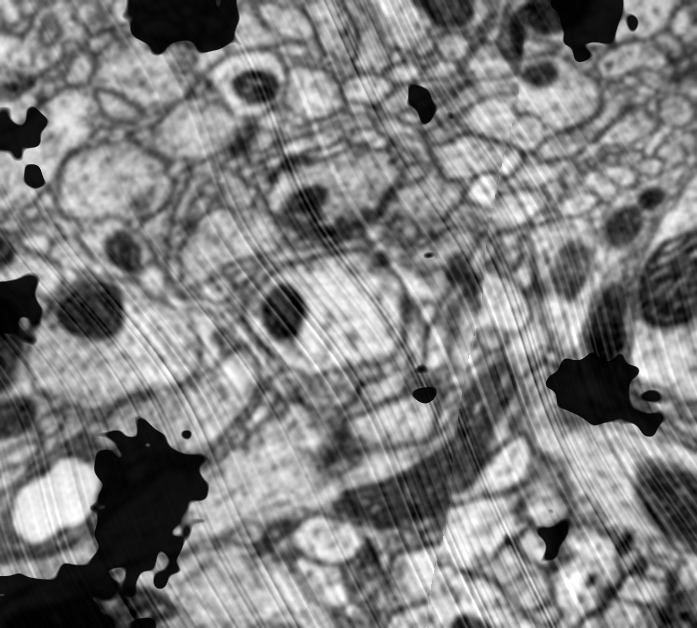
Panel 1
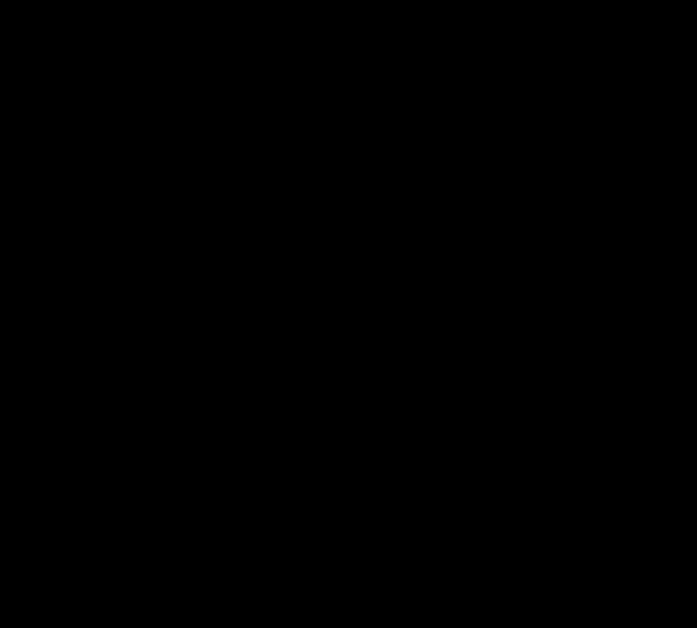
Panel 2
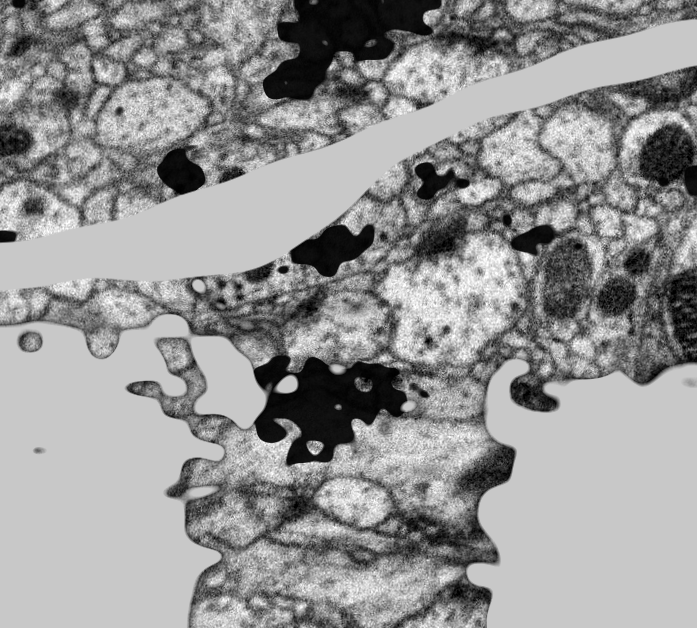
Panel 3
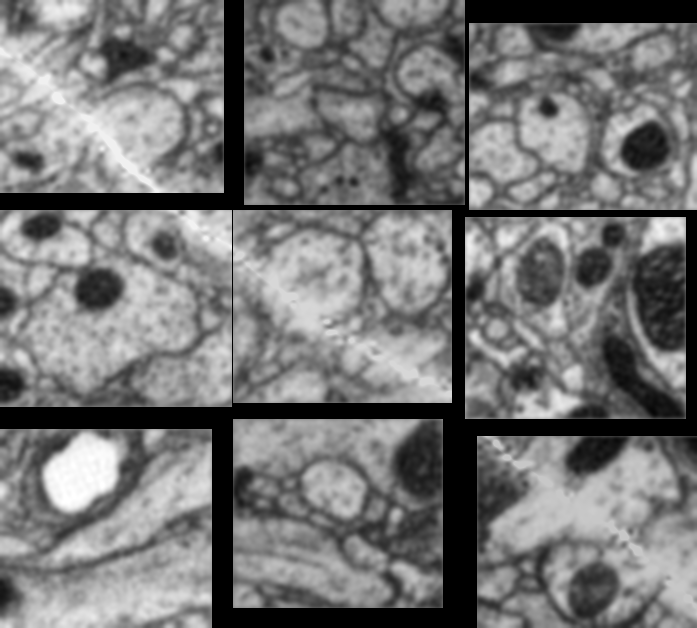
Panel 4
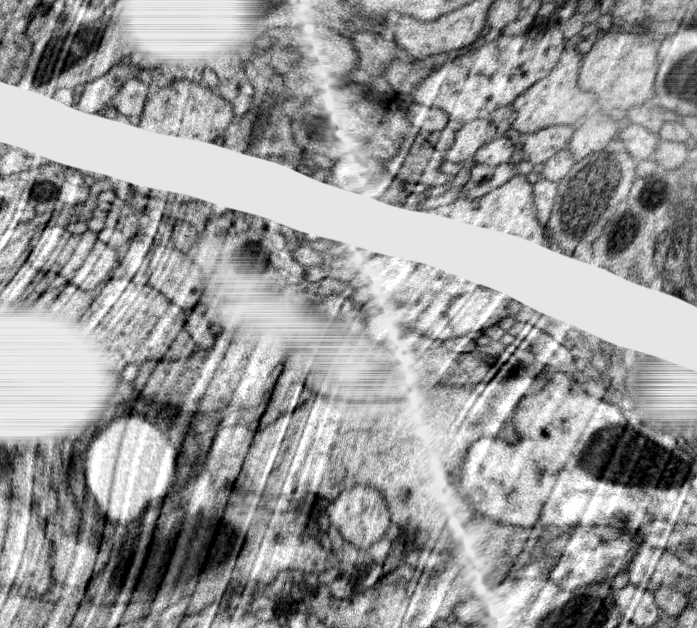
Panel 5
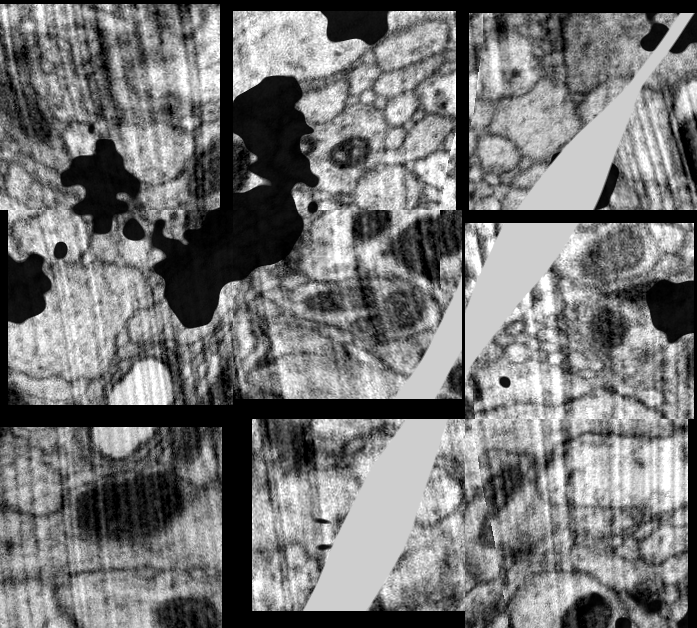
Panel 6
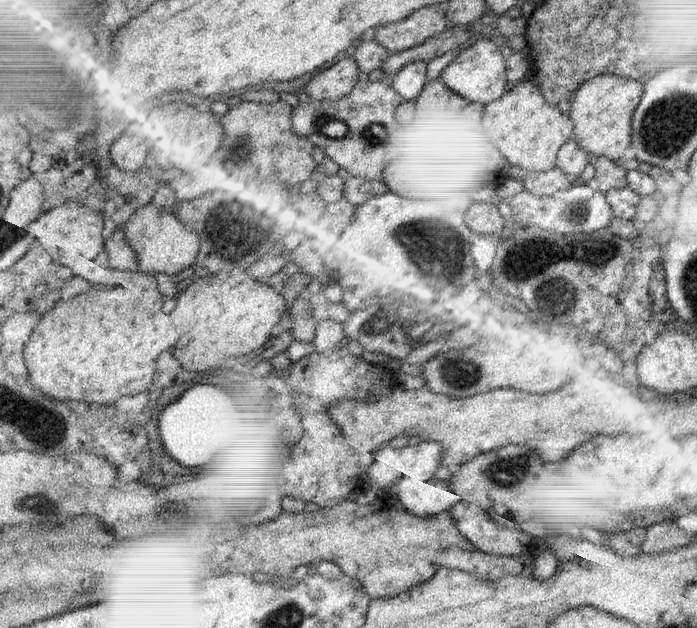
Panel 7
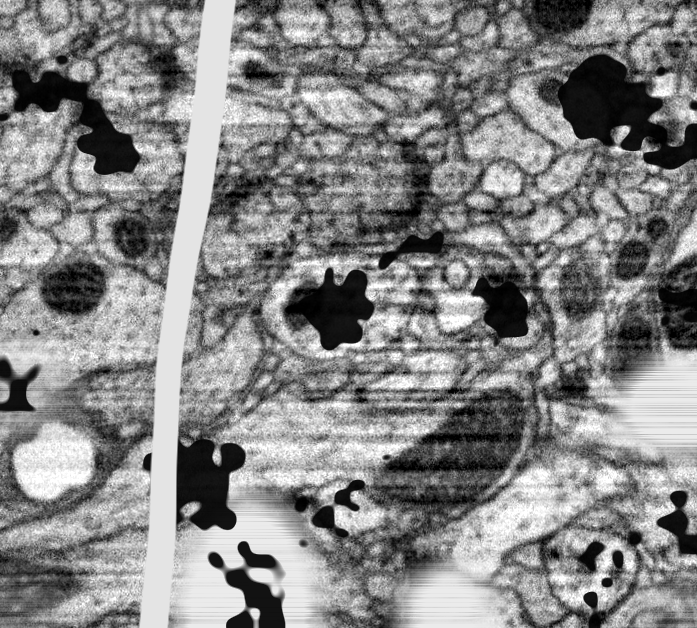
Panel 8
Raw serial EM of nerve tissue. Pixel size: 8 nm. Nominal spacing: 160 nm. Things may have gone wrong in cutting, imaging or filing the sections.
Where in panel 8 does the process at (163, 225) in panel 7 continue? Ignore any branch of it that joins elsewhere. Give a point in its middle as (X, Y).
(126, 237)

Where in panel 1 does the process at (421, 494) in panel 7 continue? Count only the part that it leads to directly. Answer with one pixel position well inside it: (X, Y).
(334, 542)

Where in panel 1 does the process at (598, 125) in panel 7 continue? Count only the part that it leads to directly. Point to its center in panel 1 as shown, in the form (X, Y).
(547, 87)

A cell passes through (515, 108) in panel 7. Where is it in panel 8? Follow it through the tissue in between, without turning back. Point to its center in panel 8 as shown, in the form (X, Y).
(506, 136)

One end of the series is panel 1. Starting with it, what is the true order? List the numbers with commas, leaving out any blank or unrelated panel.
1, 8, 4, 3, 5, 6, 7

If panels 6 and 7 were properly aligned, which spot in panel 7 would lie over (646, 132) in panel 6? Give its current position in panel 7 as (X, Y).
(597, 116)

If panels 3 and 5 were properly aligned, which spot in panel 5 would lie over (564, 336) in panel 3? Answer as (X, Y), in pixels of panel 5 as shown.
(547, 329)

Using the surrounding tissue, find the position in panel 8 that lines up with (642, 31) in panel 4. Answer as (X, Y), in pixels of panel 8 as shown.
(659, 17)

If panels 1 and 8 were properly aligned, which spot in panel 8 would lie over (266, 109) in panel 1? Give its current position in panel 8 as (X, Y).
(272, 99)

